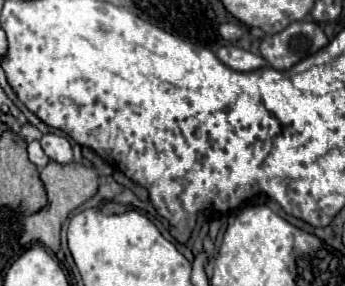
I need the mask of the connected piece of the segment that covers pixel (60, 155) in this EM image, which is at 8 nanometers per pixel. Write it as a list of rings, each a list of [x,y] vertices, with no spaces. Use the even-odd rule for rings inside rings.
[[[45,134],[41,138],[41,148],[43,152],[59,164],[69,164],[73,160],[73,152],[71,152],[71,144],[65,136],[57,136],[57,134]]]

